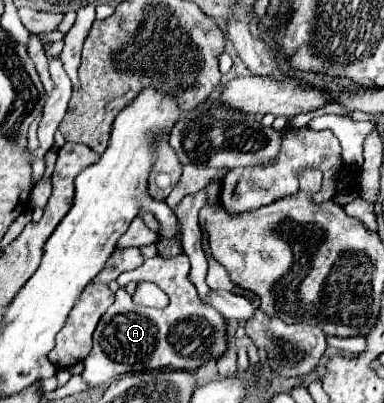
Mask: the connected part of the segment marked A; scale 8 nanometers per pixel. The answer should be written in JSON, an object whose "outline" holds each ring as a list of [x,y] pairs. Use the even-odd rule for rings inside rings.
{"outline":[[[178,254],[170,260],[154,256],[150,260],[144,260],[140,268],[122,272],[118,276],[120,290],[116,292],[116,302],[100,318],[94,332],[94,348],[84,360],[86,368],[82,372],[82,378],[88,382],[88,386],[100,386],[120,374],[130,372],[148,372],[160,368],[196,370],[204,362],[218,360],[220,356],[224,356],[228,348],[226,320],[216,310],[200,304],[196,286],[188,280],[188,272],[188,256]],[[130,280],[154,282],[168,294],[170,306],[162,310],[136,306],[130,294],[124,290],[124,284],[128,284]]]}

